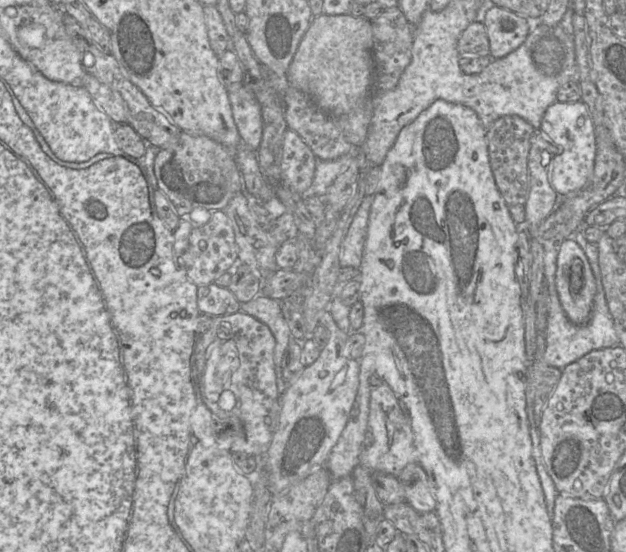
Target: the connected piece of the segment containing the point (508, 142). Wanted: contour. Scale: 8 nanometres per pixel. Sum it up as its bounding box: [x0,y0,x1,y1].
[487,115,534,205]

